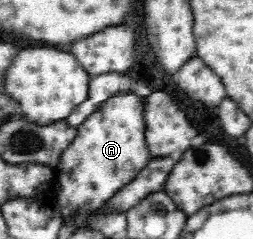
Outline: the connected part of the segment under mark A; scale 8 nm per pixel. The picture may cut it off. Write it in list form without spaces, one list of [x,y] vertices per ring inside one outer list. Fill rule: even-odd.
[[[118,91],[77,126],[77,137],[62,152],[54,170],[55,180],[61,185],[56,197],[62,216],[99,207],[117,190],[129,184],[149,163],[145,107],[145,95],[135,91]]]

